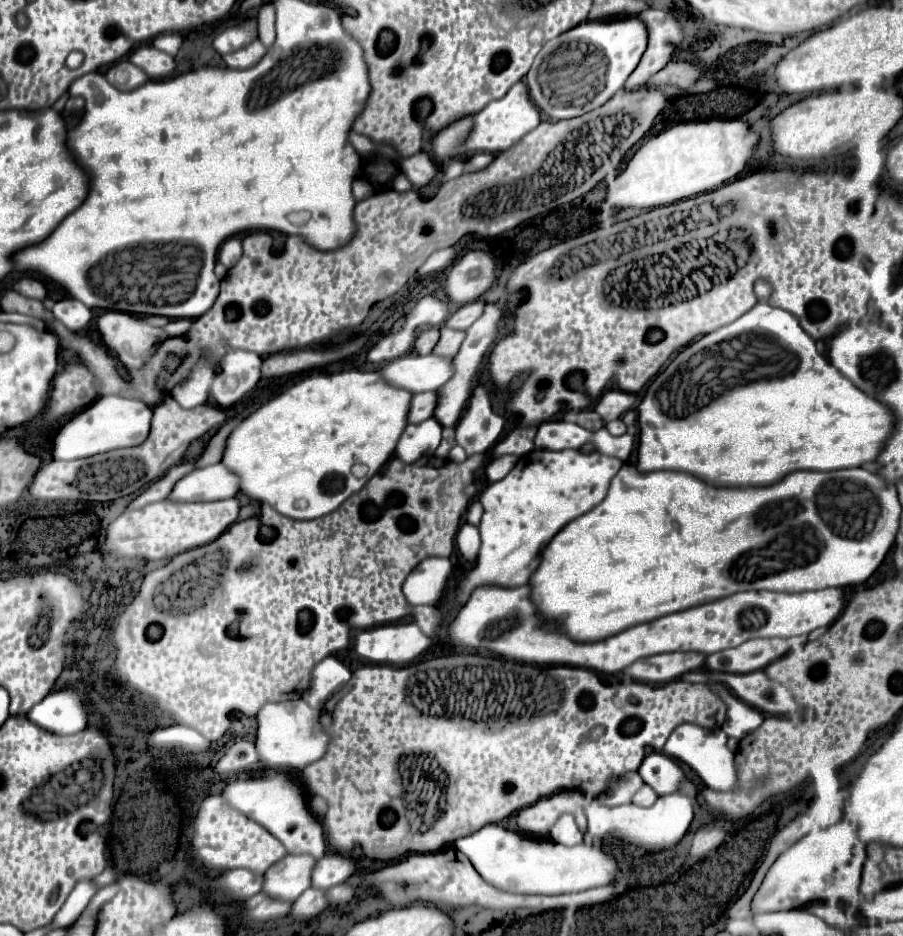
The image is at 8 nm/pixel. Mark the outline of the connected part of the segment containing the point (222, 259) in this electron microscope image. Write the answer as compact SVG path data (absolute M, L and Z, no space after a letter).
M228 238L218 254L218 262L224 264L226 268L232 268L242 256L242 242L238 238Z

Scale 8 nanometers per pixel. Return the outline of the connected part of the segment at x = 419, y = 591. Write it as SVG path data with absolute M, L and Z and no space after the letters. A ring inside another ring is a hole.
M441 557L427 558L410 572L404 582L404 596L412 606L430 604L439 608L452 578L448 575L448 566L442 564Z

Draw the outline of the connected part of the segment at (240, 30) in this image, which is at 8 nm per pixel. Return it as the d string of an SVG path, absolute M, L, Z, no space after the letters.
M246 20L240 26L232 26L232 28L226 28L224 32L220 32L214 38L212 46L214 46L216 52L228 54L228 52L240 50L242 46L250 44L256 36L258 36L258 32L256 32L256 20Z

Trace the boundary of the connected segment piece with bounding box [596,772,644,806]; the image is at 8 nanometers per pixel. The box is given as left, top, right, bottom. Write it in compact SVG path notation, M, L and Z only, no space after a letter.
M630 772L622 778L616 778L610 782L610 790L602 796L596 798L598 802L606 804L606 806L616 806L616 804L628 804L632 800L632 796L636 794L638 788L642 788L642 778L638 772Z

